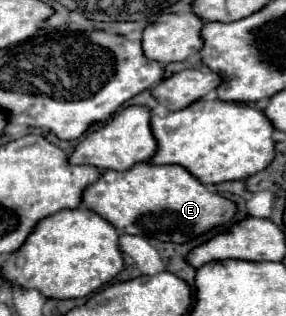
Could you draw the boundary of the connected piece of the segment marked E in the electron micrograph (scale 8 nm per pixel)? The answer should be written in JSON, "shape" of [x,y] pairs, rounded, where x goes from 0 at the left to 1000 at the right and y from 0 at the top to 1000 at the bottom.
{"shape":[[[510,513],[434,544],[364,538],[357,557],[287,608],[287,652],[350,677],[427,741],[531,747],[629,772],[804,703],[825,671],[804,633],[727,608],[713,582],[636,525],[531,525]]]}

